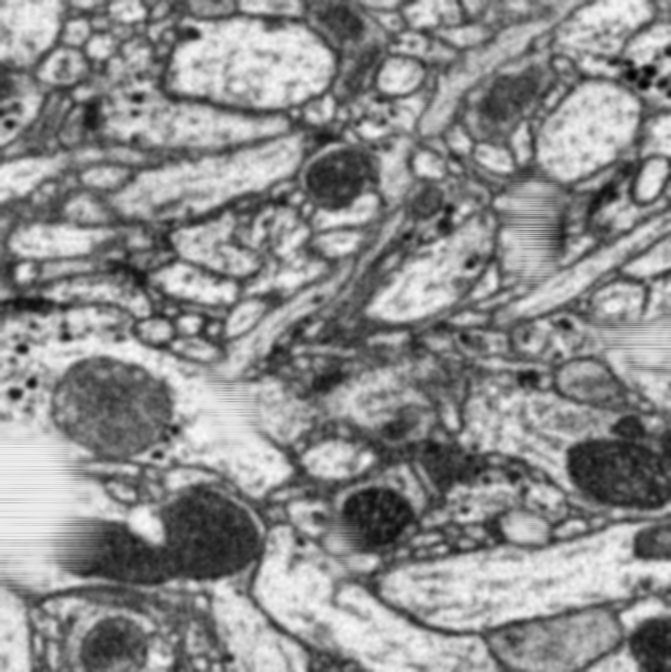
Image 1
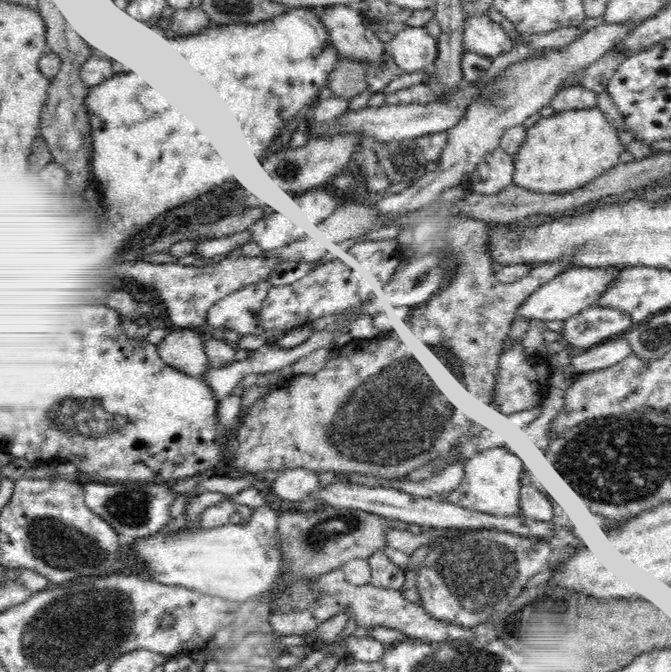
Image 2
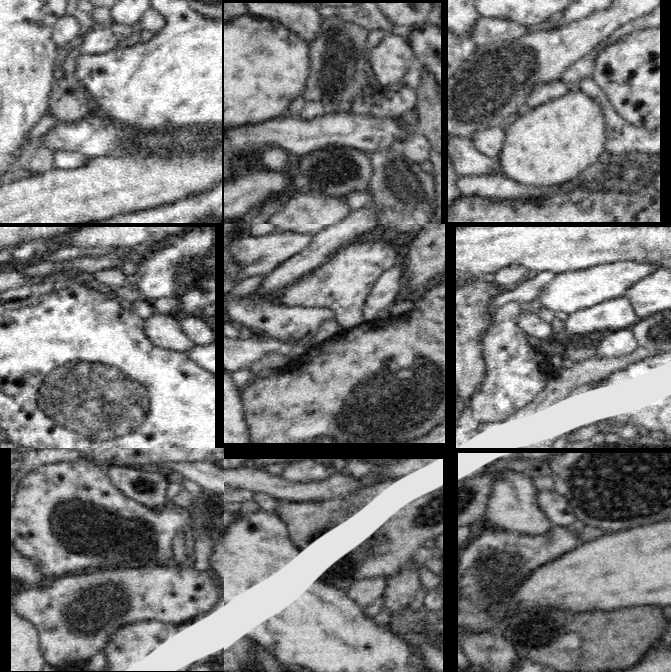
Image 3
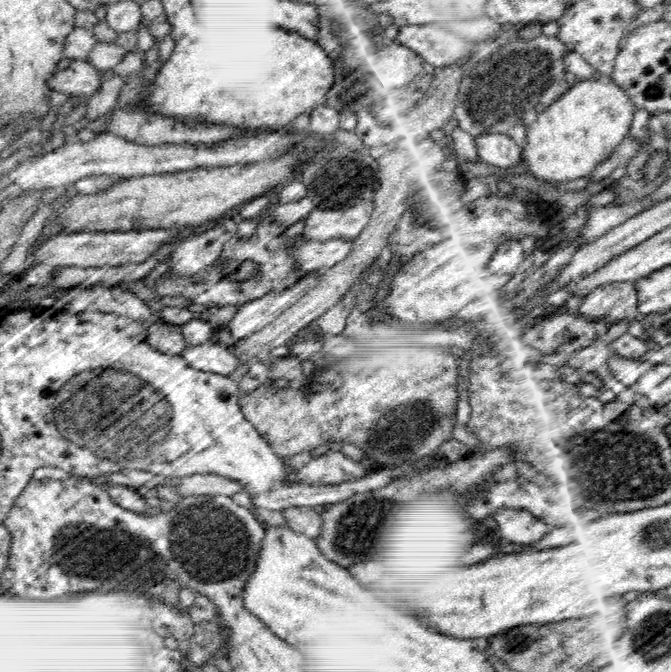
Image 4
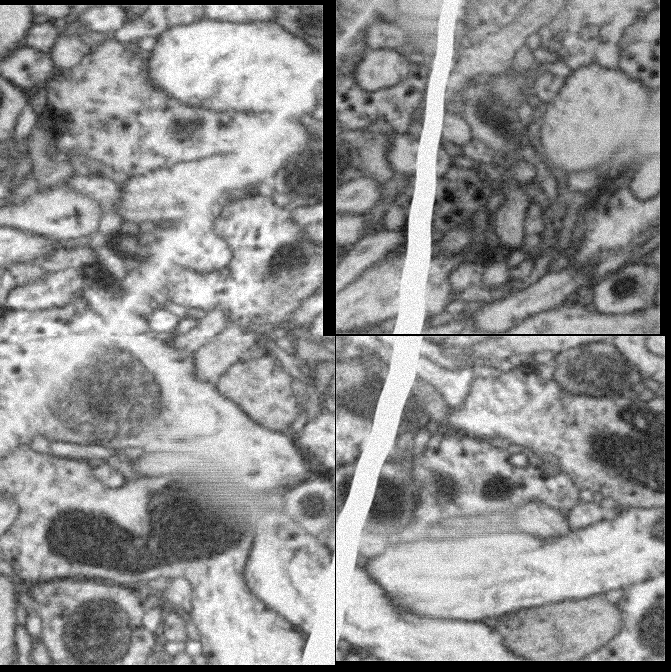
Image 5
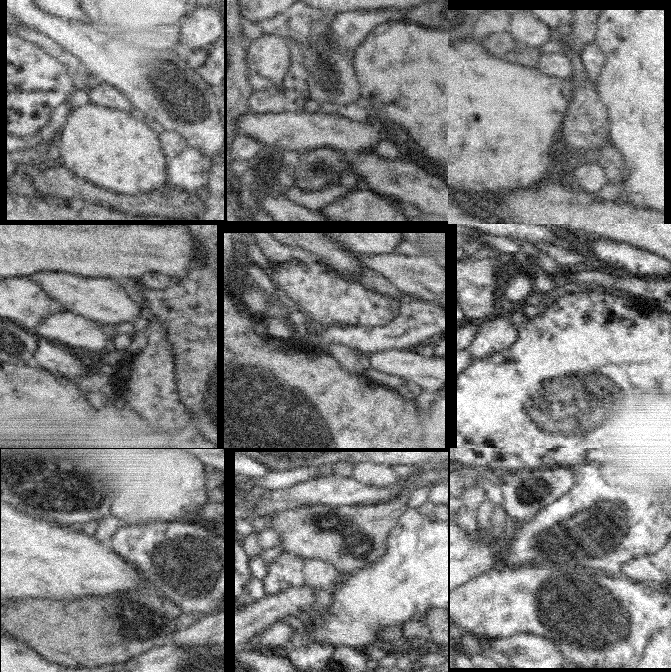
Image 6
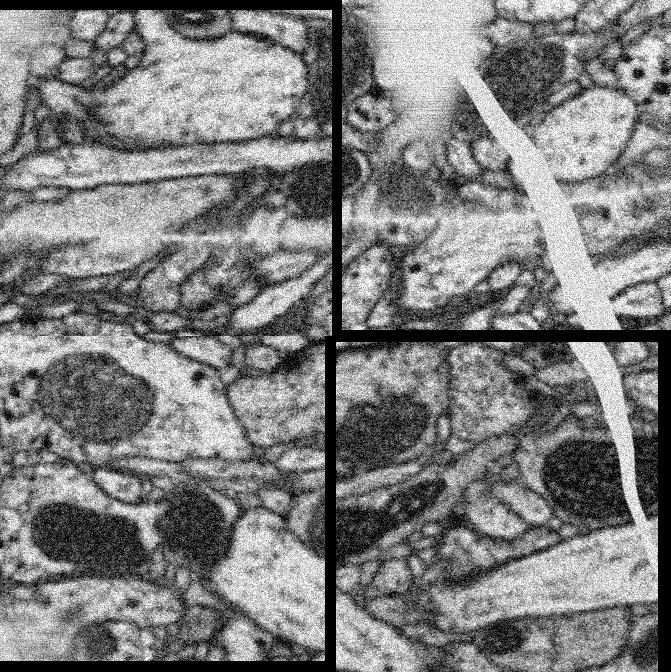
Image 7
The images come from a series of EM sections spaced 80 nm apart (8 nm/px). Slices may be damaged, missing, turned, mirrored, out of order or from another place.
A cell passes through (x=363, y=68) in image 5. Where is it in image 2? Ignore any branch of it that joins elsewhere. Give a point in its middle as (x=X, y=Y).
(x=415, y=49)

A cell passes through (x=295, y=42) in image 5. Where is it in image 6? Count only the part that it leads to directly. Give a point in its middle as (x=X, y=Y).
(x=484, y=127)

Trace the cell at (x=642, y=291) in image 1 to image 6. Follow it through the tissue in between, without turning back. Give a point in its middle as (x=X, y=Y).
(x=61, y=328)

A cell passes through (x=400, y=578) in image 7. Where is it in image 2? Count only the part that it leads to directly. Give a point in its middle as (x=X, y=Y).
(x=386, y=574)

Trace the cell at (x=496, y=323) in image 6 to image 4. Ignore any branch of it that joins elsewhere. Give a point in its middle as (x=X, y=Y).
(x=168, y=338)

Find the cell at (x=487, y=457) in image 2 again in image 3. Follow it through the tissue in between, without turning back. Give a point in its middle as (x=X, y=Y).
(x=512, y=507)

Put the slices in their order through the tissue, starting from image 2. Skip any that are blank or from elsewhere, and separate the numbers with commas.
2, 6, 3, 7, 4, 1, 5

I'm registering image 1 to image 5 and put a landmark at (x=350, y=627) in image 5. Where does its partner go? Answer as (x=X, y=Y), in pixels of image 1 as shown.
(x=338, y=641)

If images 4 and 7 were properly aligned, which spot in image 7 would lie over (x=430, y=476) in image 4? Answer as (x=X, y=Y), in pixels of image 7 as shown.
(x=408, y=479)

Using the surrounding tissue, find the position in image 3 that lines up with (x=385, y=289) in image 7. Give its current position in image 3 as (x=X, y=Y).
(x=382, y=277)

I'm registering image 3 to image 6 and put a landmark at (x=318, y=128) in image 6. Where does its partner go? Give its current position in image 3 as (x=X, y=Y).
(x=344, y=127)

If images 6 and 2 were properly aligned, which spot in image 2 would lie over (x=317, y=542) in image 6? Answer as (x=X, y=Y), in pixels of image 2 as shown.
(x=359, y=544)

